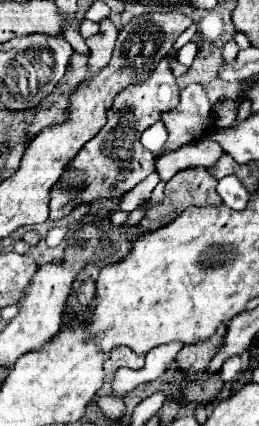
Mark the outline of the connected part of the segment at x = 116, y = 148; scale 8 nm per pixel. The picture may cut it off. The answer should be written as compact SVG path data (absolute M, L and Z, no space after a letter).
M165 55L155 71L139 85L125 87L113 101L107 125L85 143L79 155L69 163L65 175L51 189L49 219L61 219L81 203L91 203L95 199L109 199L113 195L123 195L141 183L147 175L155 171L155 155L147 151L139 137L141 133L161 119L163 111L175 109L179 103L179 87L171 71L171 61L175 57Z

